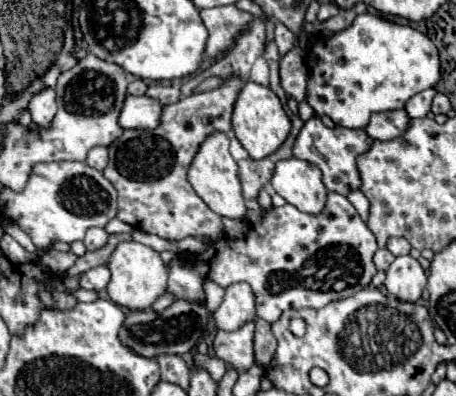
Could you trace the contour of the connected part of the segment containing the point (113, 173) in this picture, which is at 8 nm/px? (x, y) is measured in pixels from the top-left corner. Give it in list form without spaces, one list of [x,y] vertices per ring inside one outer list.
[[[232,77],[214,91],[182,97],[178,103],[164,107],[160,125],[156,129],[124,131],[124,135],[108,147],[110,163],[104,169],[104,177],[118,191],[120,221],[168,241],[180,241],[184,237],[204,237],[206,241],[214,243],[224,237],[222,217],[216,215],[196,195],[186,179],[186,173],[208,135],[216,131],[230,133],[230,117],[240,85],[242,81]]]

